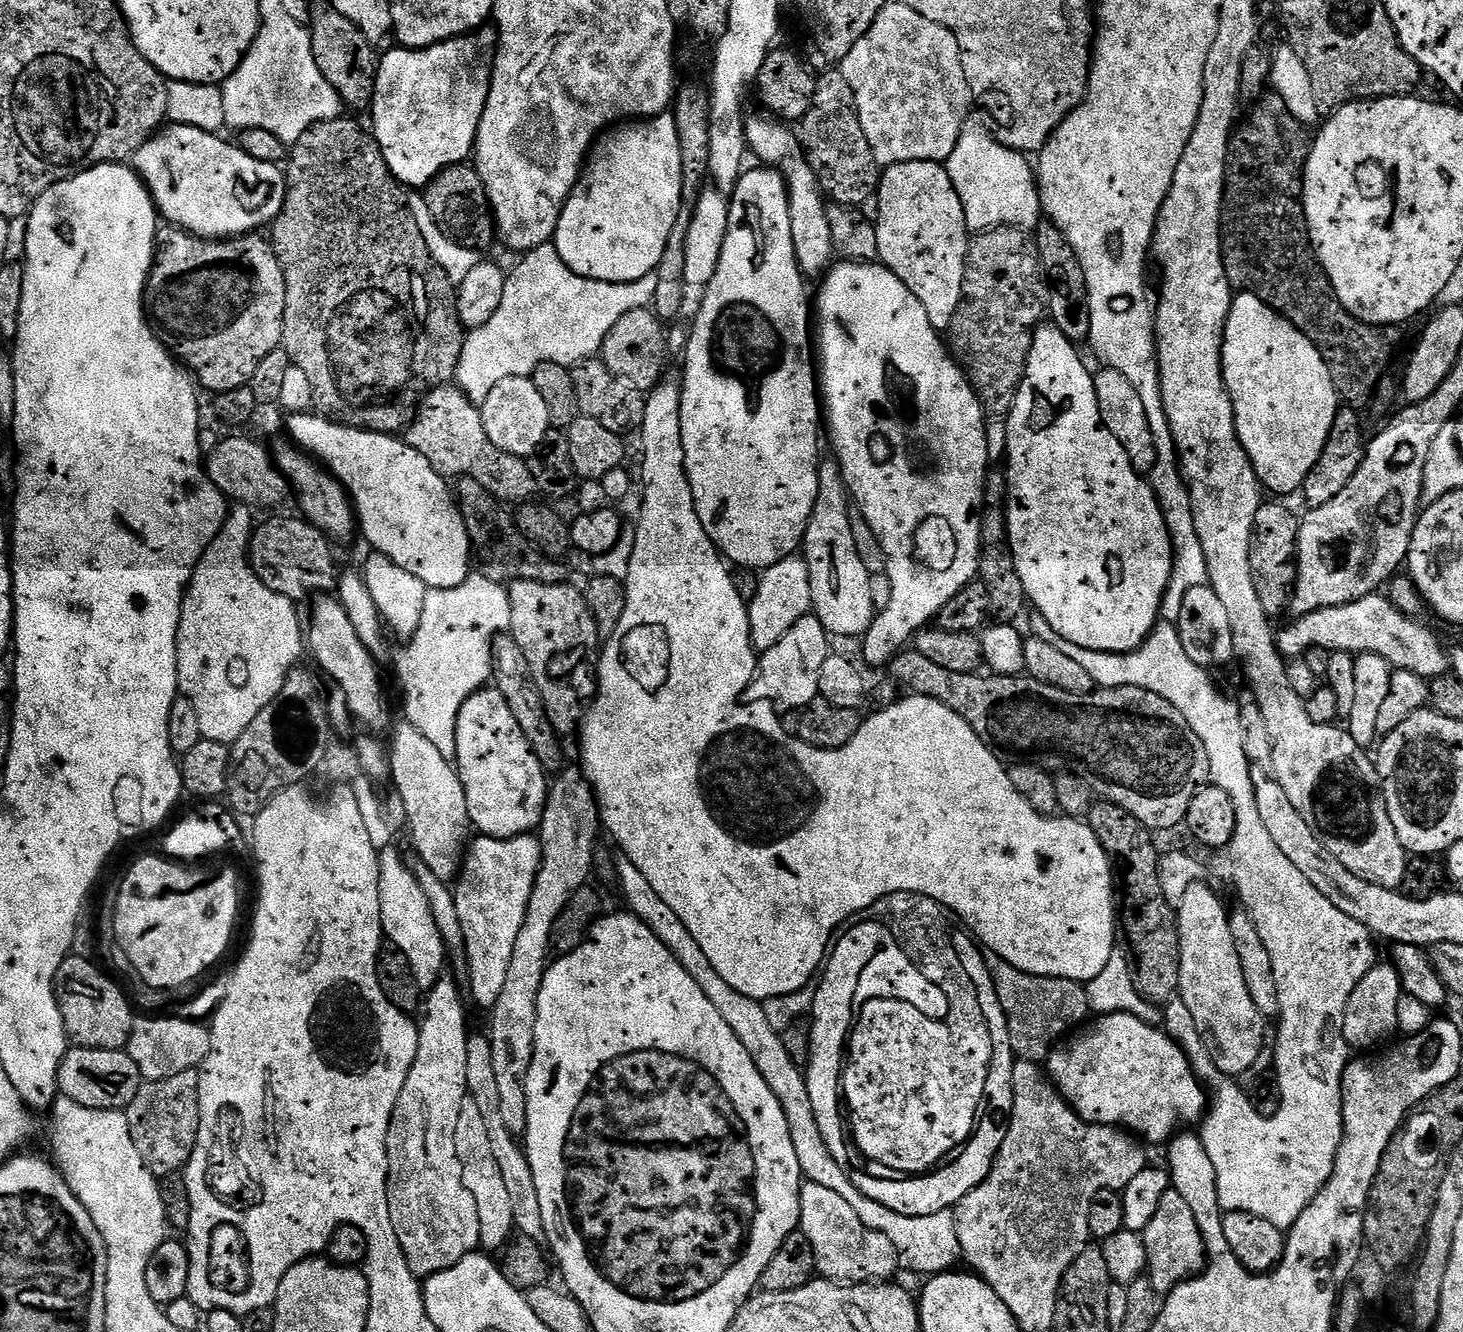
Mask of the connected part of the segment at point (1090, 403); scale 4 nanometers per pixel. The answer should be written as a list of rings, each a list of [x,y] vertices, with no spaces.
[[[1051,322],[1041,323],[1032,339],[1032,349],[1030,350],[1028,365],[1024,371],[1024,377],[1020,383],[1020,389],[1016,395],[1016,401],[1012,407],[1012,411],[1009,412],[1006,417],[1006,423],[1008,423],[1008,477],[1006,477],[1008,486],[1008,494],[1006,497],[1008,544],[1012,547],[1014,566],[1018,570],[1018,578],[1022,578],[1022,586],[1024,587],[1024,595],[1027,603],[1031,605],[1035,611],[1040,612],[1042,618],[1046,618],[1046,622],[1050,622],[1050,626],[1054,626],[1054,630],[1058,630],[1058,634],[1062,634],[1062,638],[1066,638],[1066,642],[1074,642],[1074,646],[1082,646],[1086,650],[1098,650],[1099,652],[1133,652],[1135,648],[1141,648],[1141,646],[1144,645],[1144,639],[1151,634],[1152,629],[1156,627],[1158,621],[1161,619],[1160,605],[1164,599],[1164,592],[1168,589],[1170,574],[1172,573],[1172,540],[1168,537],[1168,527],[1164,521],[1160,504],[1156,500],[1156,493],[1152,491],[1151,483],[1149,483],[1147,479],[1142,478],[1141,473],[1134,470],[1134,466],[1122,446],[1122,442],[1118,442],[1118,438],[1114,438],[1114,434],[1110,434],[1110,430],[1102,422],[1102,414],[1098,410],[1098,394],[1096,393],[1096,382],[1093,373],[1091,371],[1088,373],[1088,368],[1084,365],[1083,358],[1076,353],[1076,348],[1077,345],[1073,343],[1073,341],[1068,340],[1066,334],[1062,334],[1062,330]]]

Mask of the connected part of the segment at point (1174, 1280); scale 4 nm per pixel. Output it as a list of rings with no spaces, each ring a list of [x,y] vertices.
[[[1174,1190],[1162,1194],[1162,1202],[1158,1202],[1158,1214],[1150,1218],[1150,1226],[1142,1234],[1144,1244],[1148,1250],[1147,1275],[1150,1277],[1154,1290],[1161,1294],[1173,1292],[1180,1284],[1184,1284],[1193,1276],[1199,1276],[1206,1267],[1206,1245],[1204,1235],[1198,1226],[1198,1218],[1194,1218],[1194,1210],[1190,1208],[1190,1202],[1182,1194]]]

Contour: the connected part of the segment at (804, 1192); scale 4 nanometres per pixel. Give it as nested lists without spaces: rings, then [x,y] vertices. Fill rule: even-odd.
[[[808,1182],[800,1192],[800,1228],[806,1238],[810,1238],[810,1246],[814,1246],[817,1273],[825,1280],[835,1280],[841,1284],[870,1284],[873,1282],[888,1282],[893,1279],[896,1268],[901,1267],[900,1255],[896,1253],[894,1242],[886,1238],[878,1230],[866,1226],[862,1218],[842,1198],[842,1194],[834,1194],[834,1190],[826,1190],[826,1186]]]

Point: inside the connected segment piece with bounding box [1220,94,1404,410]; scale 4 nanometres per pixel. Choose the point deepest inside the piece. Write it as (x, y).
(1268, 251)

